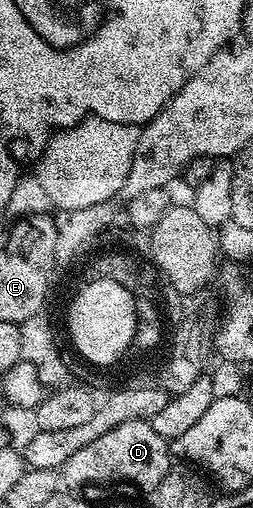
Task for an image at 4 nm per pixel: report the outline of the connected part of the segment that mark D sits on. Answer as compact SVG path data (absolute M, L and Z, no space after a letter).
M128 420L118 424L112 432L106 432L97 440L92 440L80 452L70 456L60 468L60 478L65 489L70 492L81 491L81 486L89 482L131 482L139 486L142 492L157 488L172 465L172 450L167 439L150 426L149 421Z

